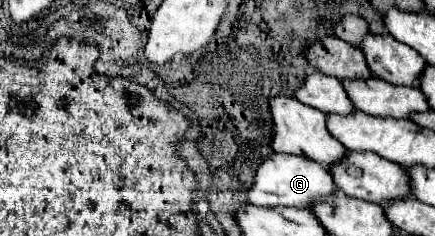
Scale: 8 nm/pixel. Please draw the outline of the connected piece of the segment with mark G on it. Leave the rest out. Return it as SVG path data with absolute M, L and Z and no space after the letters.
M269 154L263 158L263 164L257 166L253 184L243 190L247 200L255 206L293 206L293 208L309 208L317 202L317 198L325 198L335 194L337 188L331 180L331 174L319 166L319 162L311 162L311 158L295 156L295 154Z

